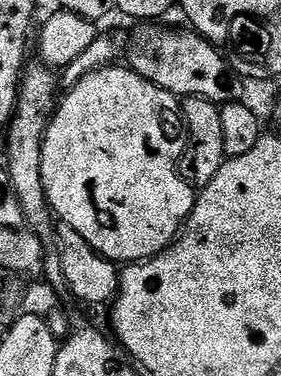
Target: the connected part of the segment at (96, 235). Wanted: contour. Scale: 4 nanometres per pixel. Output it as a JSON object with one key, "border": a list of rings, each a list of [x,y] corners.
{"border":[[[112,65],[89,73],[81,77],[81,81],[77,81],[77,85],[69,88],[66,94],[67,96],[63,95],[58,100],[54,114],[49,119],[47,130],[43,135],[43,152],[41,153],[41,177],[44,181],[44,191],[58,222],[68,223],[74,234],[80,235],[98,255],[102,255],[104,259],[109,259],[116,265],[142,263],[144,259],[152,259],[154,255],[161,254],[184,230],[187,220],[191,218],[191,210],[195,208],[197,198],[196,188],[189,186],[179,176],[179,159],[183,156],[185,146],[185,128],[180,100],[165,89],[153,85],[126,65]]]}

